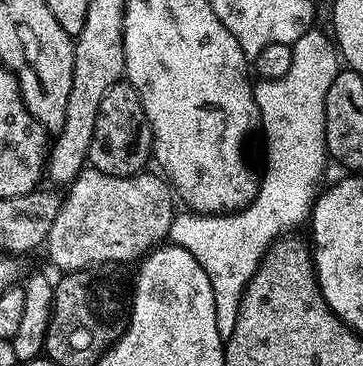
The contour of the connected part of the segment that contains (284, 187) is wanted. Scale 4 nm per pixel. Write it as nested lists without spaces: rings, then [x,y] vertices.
[[[314,26],[291,45],[291,70],[278,80],[258,79],[253,86],[255,102],[261,115],[260,135],[265,135],[265,169],[259,172],[259,187],[255,198],[246,208],[232,214],[198,214],[192,210],[181,210],[171,222],[168,243],[178,244],[203,270],[207,270],[207,278],[211,278],[211,290],[215,294],[215,318],[222,338],[228,338],[235,330],[235,322],[239,314],[241,299],[246,286],[261,265],[273,241],[282,234],[293,230],[296,224],[304,225],[308,221],[313,204],[322,191],[321,179],[325,176],[325,107],[327,106],[327,90],[331,90],[331,82],[335,82],[335,74],[339,71],[339,49],[334,37],[328,31],[320,32]]]

